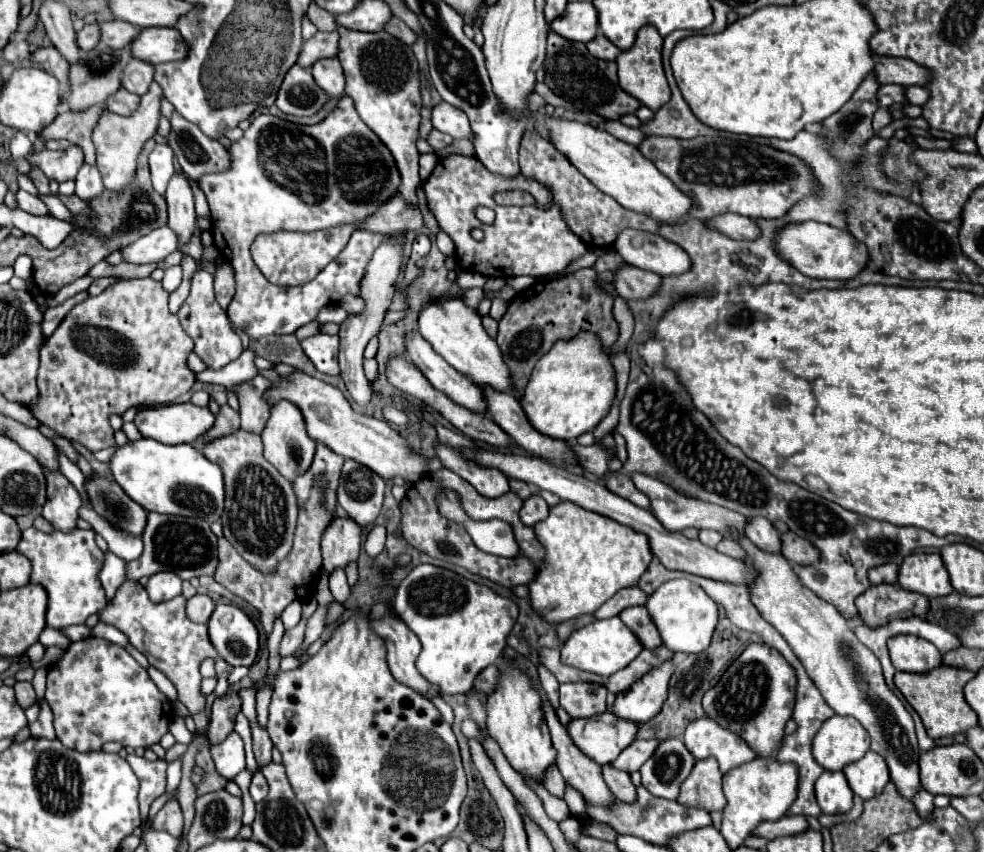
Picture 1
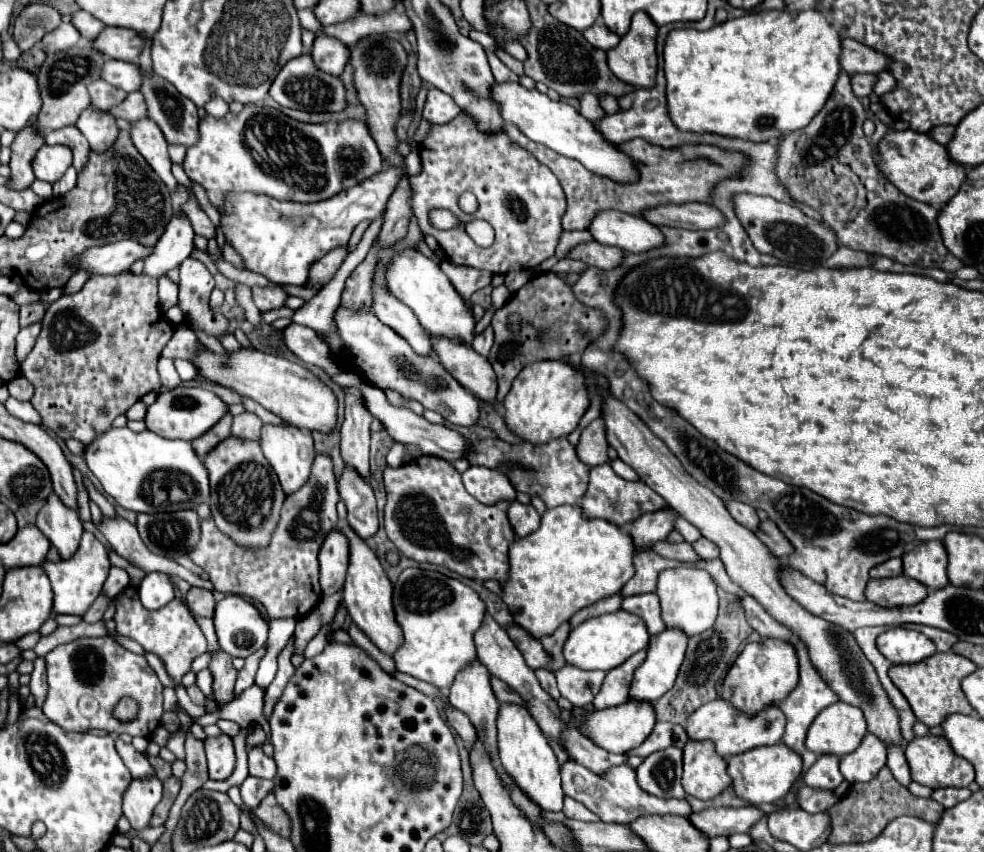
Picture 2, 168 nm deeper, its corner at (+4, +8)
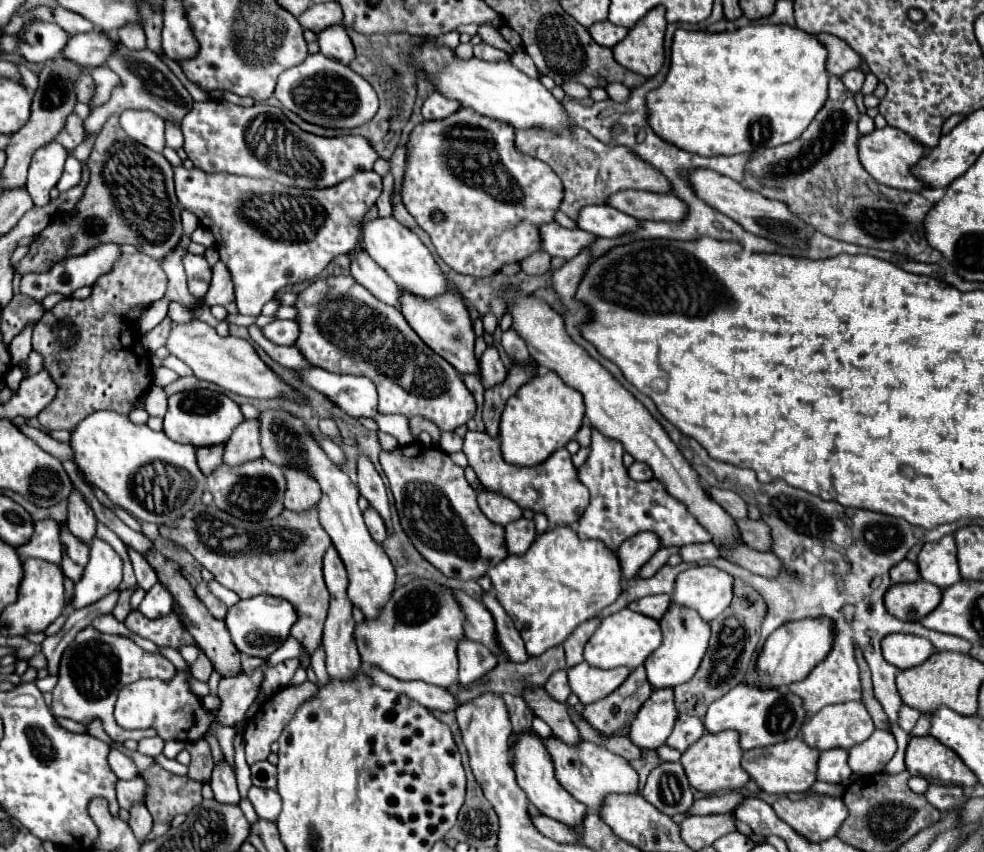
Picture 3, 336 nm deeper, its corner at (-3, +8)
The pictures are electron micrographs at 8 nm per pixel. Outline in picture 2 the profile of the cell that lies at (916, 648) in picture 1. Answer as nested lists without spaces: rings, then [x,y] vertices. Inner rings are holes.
[[[890,628],[882,632],[876,640],[880,654],[886,656],[892,664],[912,664],[928,658],[936,652],[934,642],[924,634],[908,628]]]

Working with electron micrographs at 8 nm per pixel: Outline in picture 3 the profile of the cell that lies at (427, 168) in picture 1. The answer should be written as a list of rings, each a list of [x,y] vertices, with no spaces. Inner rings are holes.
[[[179,166],[175,168],[175,190],[179,202],[193,210],[199,222],[213,232],[221,260],[227,264],[235,284],[235,302],[239,312],[247,316],[259,316],[263,304],[269,302],[275,292],[289,284],[315,280],[335,256],[349,254],[353,248],[357,248],[361,220],[381,196],[381,176],[375,172],[359,172],[357,176],[351,176],[329,190],[301,190],[281,186],[273,180],[257,180],[223,172],[219,176],[209,176],[197,168],[185,170]]]

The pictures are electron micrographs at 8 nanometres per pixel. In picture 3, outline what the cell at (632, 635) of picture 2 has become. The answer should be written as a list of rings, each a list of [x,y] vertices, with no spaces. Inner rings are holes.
[[[623,608],[621,612],[611,614],[601,622],[597,632],[585,644],[583,658],[589,666],[601,668],[601,670],[611,670],[611,668],[619,668],[619,666],[633,670],[637,666],[641,666],[647,660],[647,656],[655,648],[659,648],[659,644],[661,644],[659,622],[649,616],[643,616],[639,612],[633,612],[629,608]]]

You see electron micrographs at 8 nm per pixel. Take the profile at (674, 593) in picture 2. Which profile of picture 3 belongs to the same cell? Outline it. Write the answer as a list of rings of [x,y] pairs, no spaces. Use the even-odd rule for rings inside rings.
[[[693,566],[675,580],[673,602],[699,612],[705,622],[717,618],[733,598],[733,578],[715,566]]]

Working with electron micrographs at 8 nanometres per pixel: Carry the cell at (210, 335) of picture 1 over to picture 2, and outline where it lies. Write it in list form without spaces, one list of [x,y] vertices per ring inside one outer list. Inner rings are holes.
[[[186,258],[180,266],[180,294],[178,294],[178,306],[184,314],[188,314],[194,322],[194,326],[202,328],[204,332],[220,338],[226,334],[226,318],[214,316],[214,312],[208,306],[210,294],[214,290],[214,278],[208,272],[208,268],[196,260]]]

